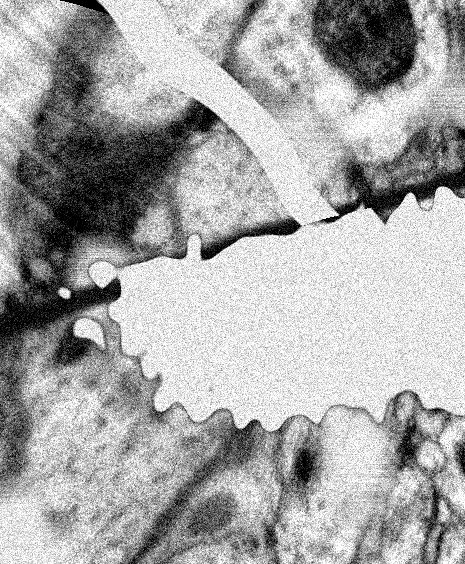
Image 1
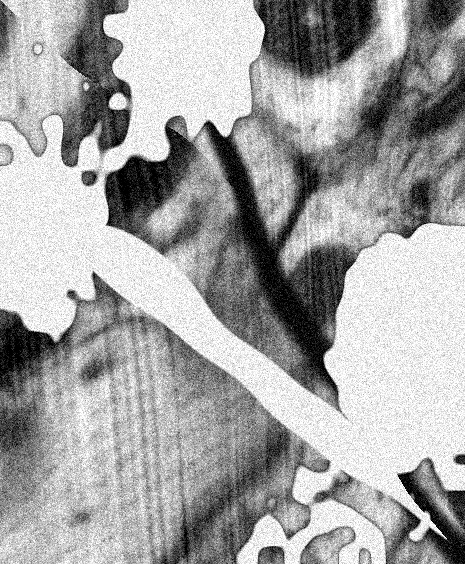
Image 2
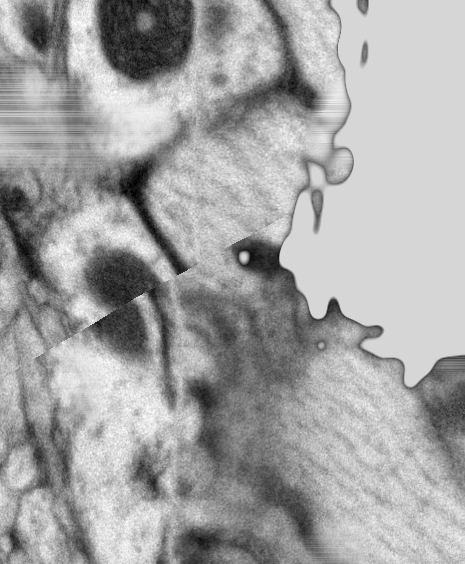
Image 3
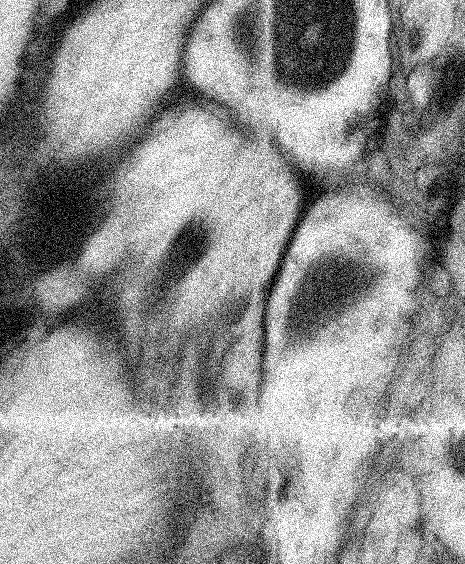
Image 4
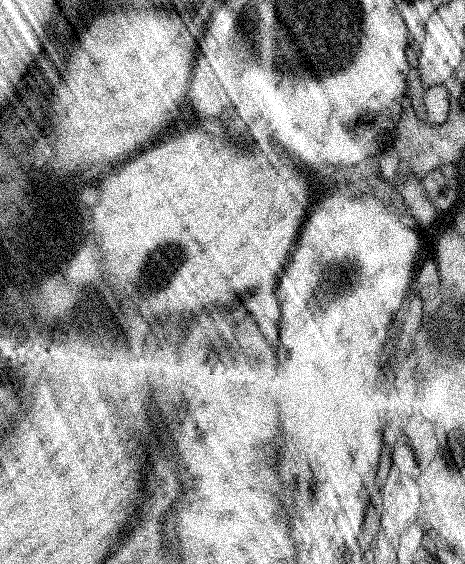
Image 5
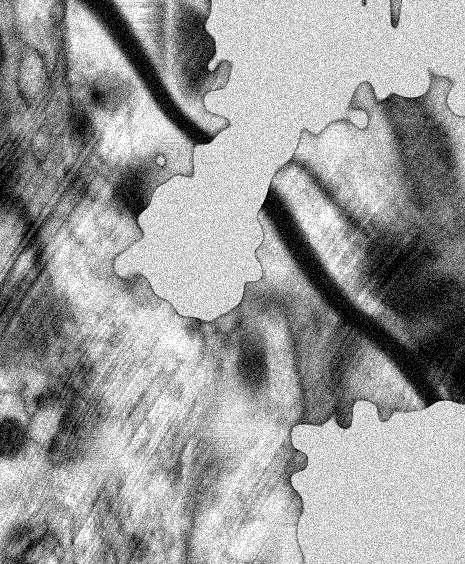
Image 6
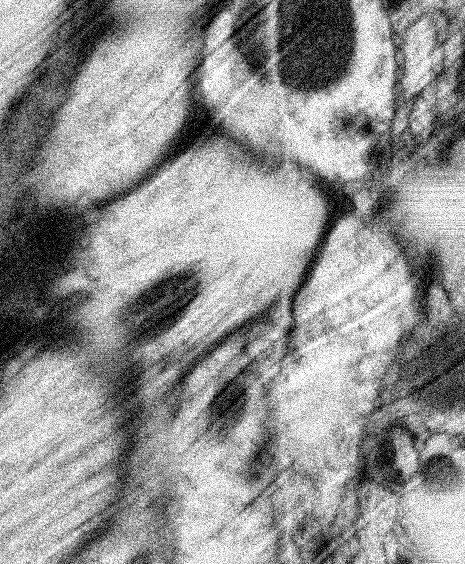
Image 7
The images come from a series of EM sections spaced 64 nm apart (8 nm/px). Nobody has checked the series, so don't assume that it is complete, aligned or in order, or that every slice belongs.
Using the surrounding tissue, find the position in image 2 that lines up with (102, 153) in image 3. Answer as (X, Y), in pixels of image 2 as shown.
(339, 148)

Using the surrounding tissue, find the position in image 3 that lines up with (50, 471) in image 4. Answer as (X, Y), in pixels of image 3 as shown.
(405, 475)

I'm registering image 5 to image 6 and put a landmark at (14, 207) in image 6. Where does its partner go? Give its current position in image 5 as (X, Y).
(442, 219)

